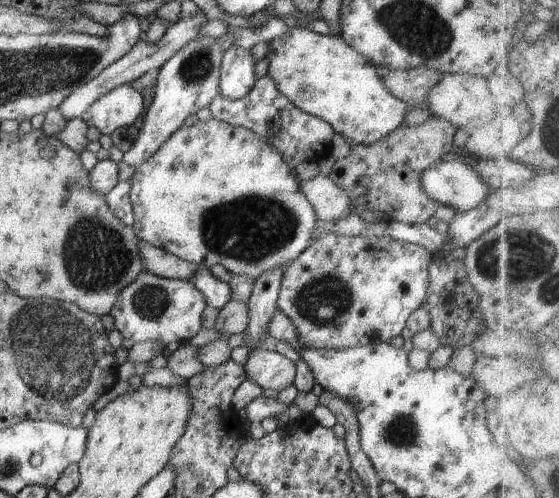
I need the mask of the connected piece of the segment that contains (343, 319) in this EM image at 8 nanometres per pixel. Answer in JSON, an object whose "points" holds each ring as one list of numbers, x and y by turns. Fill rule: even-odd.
{"points":[[323,234,284,269,277,298,279,309,293,322,304,348,344,350,369,342,389,342,401,335,412,311,423,307,428,292,428,265,433,255,424,247,392,237]]}

